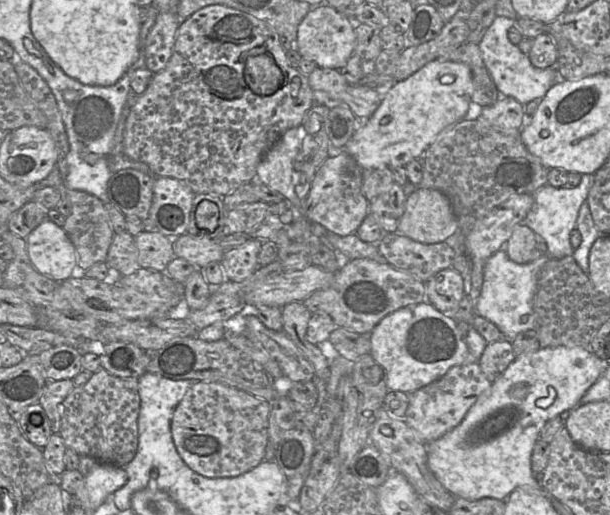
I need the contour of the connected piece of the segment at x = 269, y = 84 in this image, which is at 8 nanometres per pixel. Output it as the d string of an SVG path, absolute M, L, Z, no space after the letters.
M269 54L249 57L244 76L249 88L261 96L272 95L285 80L281 68Z

